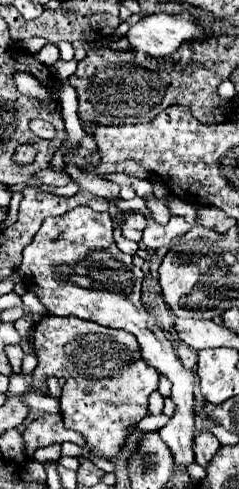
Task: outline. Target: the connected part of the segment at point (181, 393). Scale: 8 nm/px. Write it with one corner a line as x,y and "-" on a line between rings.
79,206
63,216
51,216
43,222
43,226
39,228
39,232
35,234
33,242
23,250
23,262
21,262
21,272
25,274
23,284
27,290
35,292
39,302
47,308
47,312
55,314
55,316
77,316
77,318
85,318
85,320
93,320
99,322
103,326
111,326
111,328
123,328
131,334
137,336
139,346
141,346
141,356
145,362
149,362
149,366
157,368
159,372
163,372
171,382
173,382
173,392
171,398
177,404
177,412
171,418
171,422
161,428
161,440
169,446
175,464
185,472
191,464
195,464
195,428
193,428
193,374
191,370
183,368
183,364
179,362
179,358
175,356
171,342
165,338
165,334
159,330
157,322
147,314
147,310
141,304
141,282
143,282
143,272
141,268
133,266
131,256
123,254
113,238
115,232
115,222
109,216
109,212
95,212
87,206

